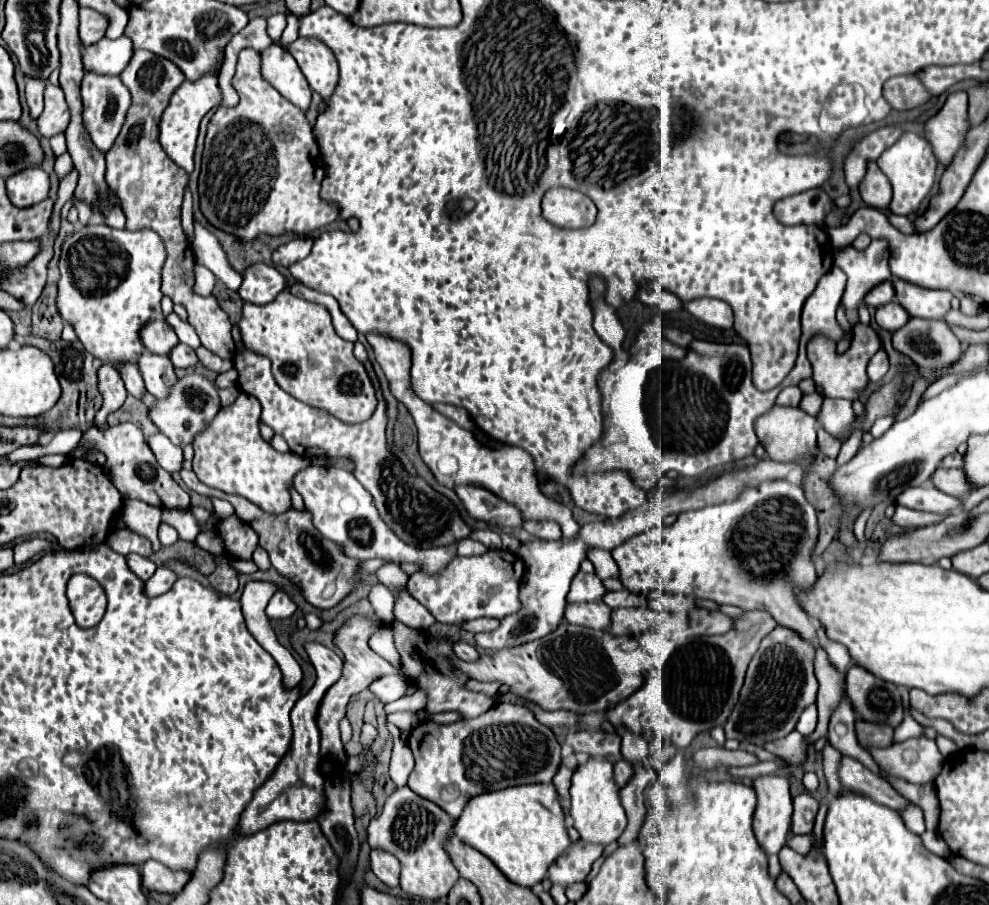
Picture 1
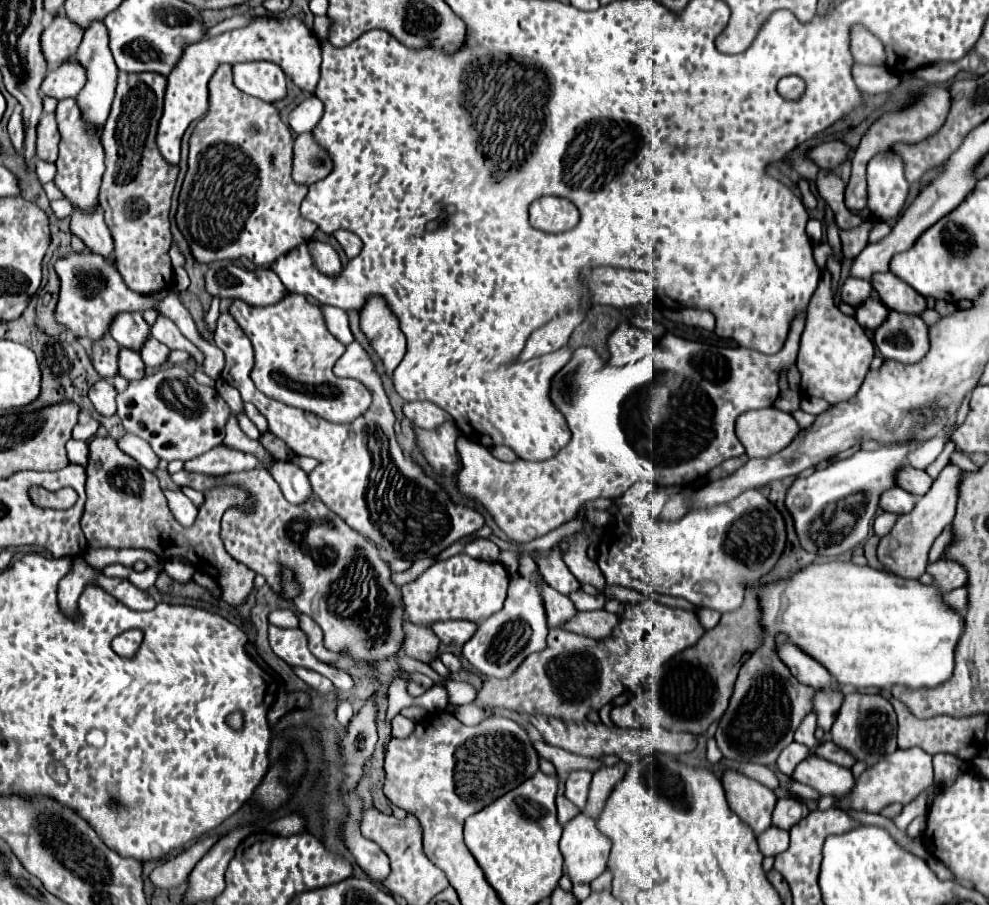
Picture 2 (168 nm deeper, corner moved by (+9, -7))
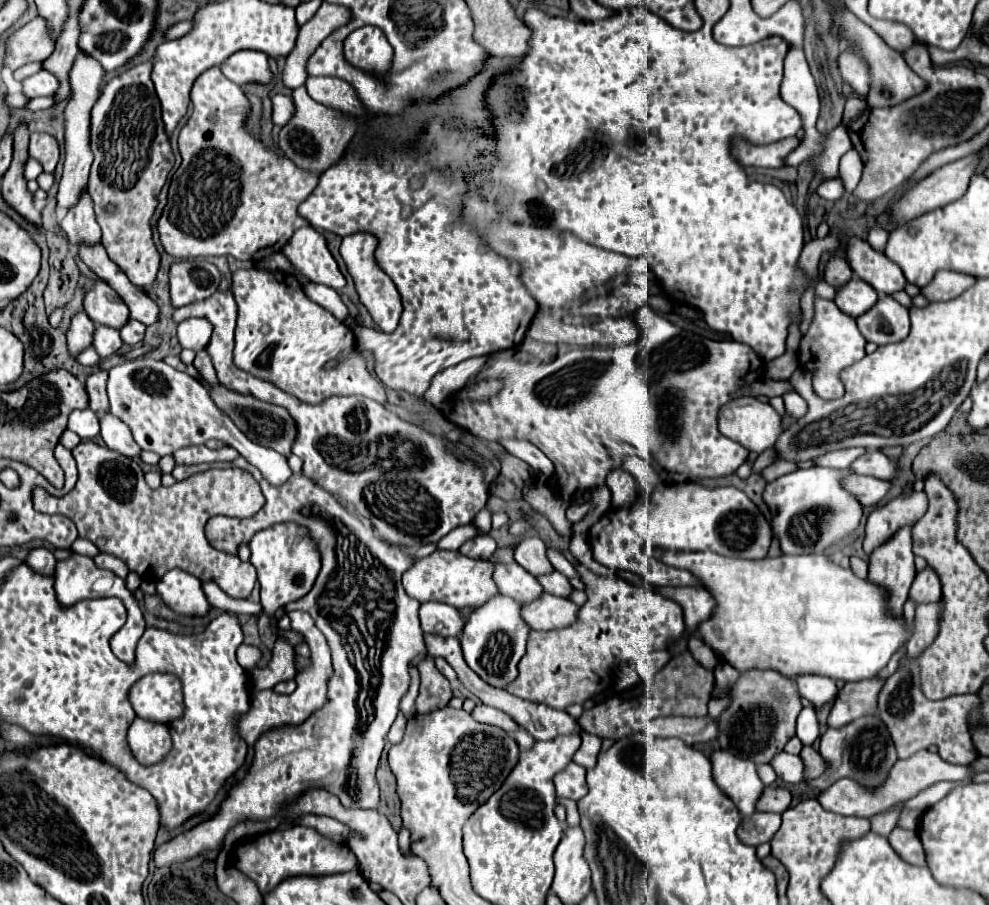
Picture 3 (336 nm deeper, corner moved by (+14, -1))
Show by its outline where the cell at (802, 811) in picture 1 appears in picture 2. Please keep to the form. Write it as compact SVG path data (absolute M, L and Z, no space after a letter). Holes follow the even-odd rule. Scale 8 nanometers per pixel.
M783 797L775 805L771 823L781 829L791 829L791 825L795 825L807 813L809 813L809 809L801 801L797 801L797 797Z

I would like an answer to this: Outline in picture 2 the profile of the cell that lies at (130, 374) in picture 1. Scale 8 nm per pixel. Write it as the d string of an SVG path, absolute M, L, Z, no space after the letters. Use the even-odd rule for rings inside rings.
M105 333L101 339L93 341L91 345L91 363L95 367L95 371L105 377L111 379L117 371L117 353L119 353L119 345L115 343L115 339L111 339L109 333Z

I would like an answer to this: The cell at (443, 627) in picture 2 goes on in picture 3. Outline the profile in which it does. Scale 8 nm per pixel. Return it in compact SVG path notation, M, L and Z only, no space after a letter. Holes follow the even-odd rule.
M436 601L420 605L420 623L424 633L442 637L458 637L464 629L464 617L460 615L460 611Z

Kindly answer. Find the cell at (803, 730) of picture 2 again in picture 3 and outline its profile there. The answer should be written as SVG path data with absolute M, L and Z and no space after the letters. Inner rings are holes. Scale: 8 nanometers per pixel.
M804 707L798 715L798 723L796 723L796 735L804 745L812 745L820 731L818 731L818 721L816 721L816 713L812 707Z

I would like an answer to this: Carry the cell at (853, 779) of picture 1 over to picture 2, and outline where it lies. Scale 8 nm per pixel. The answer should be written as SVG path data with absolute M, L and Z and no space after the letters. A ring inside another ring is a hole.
M807 757L805 761L801 761L791 779L799 781L799 783L805 783L805 785L811 785L813 789L821 791L821 795L845 795L851 791L851 785L855 785L855 779L851 775L849 769L843 769L835 763L829 763L821 757Z

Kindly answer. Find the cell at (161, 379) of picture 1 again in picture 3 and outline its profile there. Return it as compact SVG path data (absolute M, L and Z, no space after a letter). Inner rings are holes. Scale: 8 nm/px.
M96 325L94 349L98 351L100 357L110 357L116 351L120 351L122 347L124 347L124 343L122 343L122 337L118 335L116 329L110 329L110 327L104 327L104 325Z

